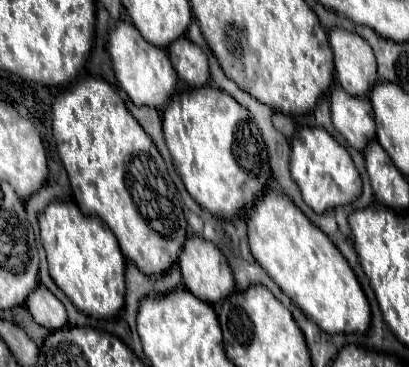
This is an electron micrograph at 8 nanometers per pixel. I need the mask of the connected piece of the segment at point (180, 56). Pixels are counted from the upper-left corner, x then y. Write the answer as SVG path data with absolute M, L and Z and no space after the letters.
M177 38L177 42L167 48L167 54L179 78L189 86L203 86L209 80L207 56L189 38Z

